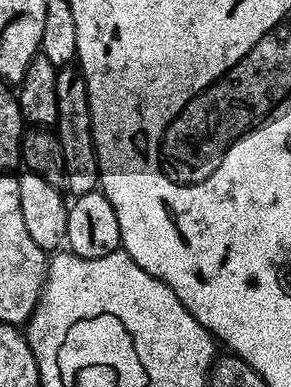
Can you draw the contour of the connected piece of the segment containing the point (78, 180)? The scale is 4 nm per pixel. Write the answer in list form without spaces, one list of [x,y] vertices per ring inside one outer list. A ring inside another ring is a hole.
[[[64,67],[57,72],[58,119],[54,126],[56,137],[62,143],[62,156],[66,159],[67,192],[73,198],[94,192],[100,184],[100,168],[96,158],[96,144],[92,134],[92,116],[86,79],[79,68]]]

